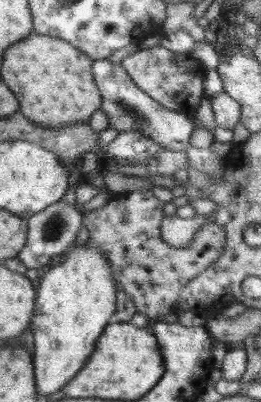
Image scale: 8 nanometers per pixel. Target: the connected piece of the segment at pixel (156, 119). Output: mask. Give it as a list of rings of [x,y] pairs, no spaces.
[[[107,58],[94,60],[92,73],[97,89],[103,98],[100,110],[108,119],[108,127],[112,127],[120,133],[124,131],[140,131],[150,137],[157,146],[163,150],[185,152],[191,147],[190,137],[194,125],[194,116],[179,113],[163,107],[157,103],[148,93],[139,89],[131,77],[127,75],[120,63],[113,63]]]

